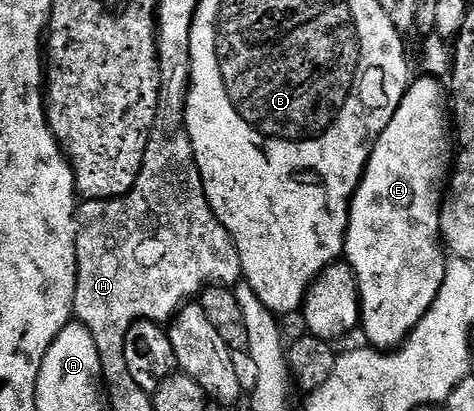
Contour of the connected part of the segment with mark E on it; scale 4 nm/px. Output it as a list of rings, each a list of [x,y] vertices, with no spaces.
[[[421,75],[421,80],[413,79],[408,85],[406,94],[394,110],[394,118],[390,118],[390,126],[382,130],[378,142],[368,159],[368,165],[364,171],[364,177],[356,187],[356,193],[352,195],[352,206],[348,210],[348,236],[344,240],[344,256],[346,262],[354,270],[356,281],[360,287],[360,323],[362,333],[369,345],[381,350],[395,350],[408,339],[409,334],[415,330],[420,320],[430,310],[431,304],[438,298],[439,288],[443,286],[443,278],[446,263],[446,248],[440,235],[440,210],[442,207],[442,193],[450,180],[450,173],[454,168],[454,132],[450,127],[450,100],[446,95],[439,79],[429,75]]]

